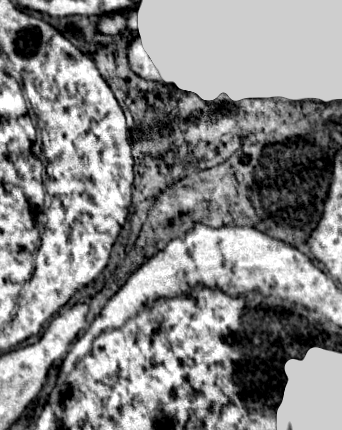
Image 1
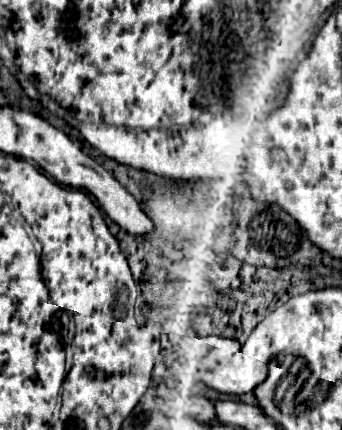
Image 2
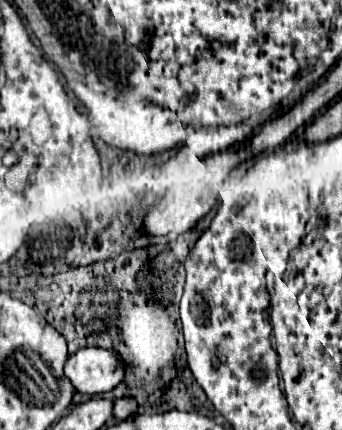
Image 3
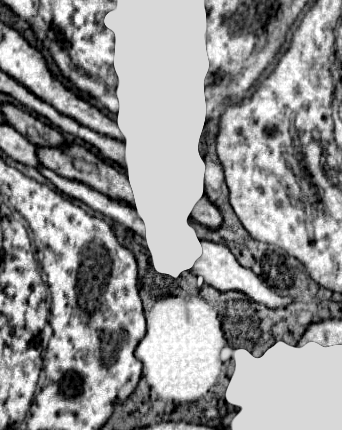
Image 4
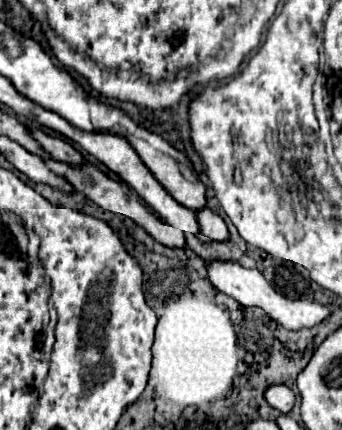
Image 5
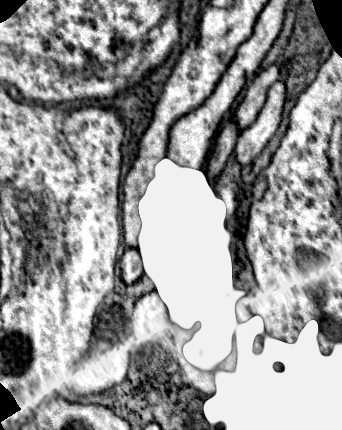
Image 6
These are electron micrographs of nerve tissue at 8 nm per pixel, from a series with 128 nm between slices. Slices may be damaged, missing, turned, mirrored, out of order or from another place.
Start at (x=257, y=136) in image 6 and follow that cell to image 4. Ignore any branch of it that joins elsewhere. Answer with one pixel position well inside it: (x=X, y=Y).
(x=10, y=141)

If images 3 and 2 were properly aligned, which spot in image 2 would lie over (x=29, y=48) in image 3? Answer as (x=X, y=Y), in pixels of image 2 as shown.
(x=302, y=48)

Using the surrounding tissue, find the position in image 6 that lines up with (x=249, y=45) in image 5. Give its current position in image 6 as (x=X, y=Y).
(x=22, y=102)

